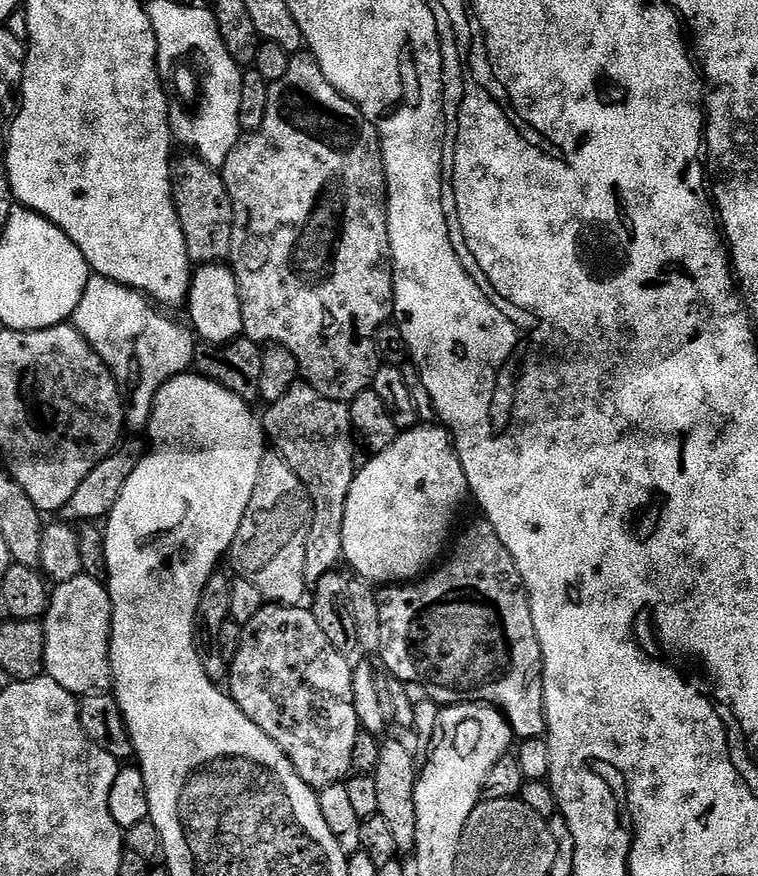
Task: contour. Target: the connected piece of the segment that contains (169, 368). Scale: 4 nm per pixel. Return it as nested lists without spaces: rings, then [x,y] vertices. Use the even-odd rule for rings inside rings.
[[[92,274],[88,277],[88,285],[82,294],[82,302],[78,302],[74,314],[70,317],[71,327],[77,328],[92,343],[92,348],[100,355],[102,362],[110,369],[112,377],[119,384],[126,401],[126,424],[129,429],[147,429],[158,390],[175,376],[185,375],[194,364],[198,344],[193,333],[185,325],[184,329],[178,321],[163,316],[159,311],[163,312],[143,292],[135,292],[125,284]]]

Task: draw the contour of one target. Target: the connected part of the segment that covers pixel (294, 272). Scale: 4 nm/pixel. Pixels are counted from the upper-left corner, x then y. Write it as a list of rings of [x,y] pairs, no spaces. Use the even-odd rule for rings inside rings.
[[[304,50],[293,52],[290,55],[290,66],[286,66],[286,78],[268,86],[268,105],[266,118],[262,118],[262,126],[241,139],[226,158],[222,175],[234,206],[230,267],[236,275],[242,302],[243,335],[261,346],[279,346],[290,350],[300,367],[300,376],[326,398],[350,402],[358,394],[369,391],[378,367],[376,336],[394,316],[394,286],[388,241],[388,183],[376,126],[365,118],[357,104],[350,102],[338,89],[330,86],[316,59]]]

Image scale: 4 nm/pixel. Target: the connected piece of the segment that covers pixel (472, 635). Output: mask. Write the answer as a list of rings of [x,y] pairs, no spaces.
[[[479,523],[470,525],[461,534],[452,557],[448,561],[445,559],[435,570],[415,582],[384,586],[377,591],[376,601],[381,614],[378,656],[384,659],[393,677],[405,684],[420,682],[426,686],[430,701],[437,705],[493,704],[504,713],[520,740],[538,740],[548,731],[548,715],[544,701],[542,650],[534,630],[534,614],[518,566],[514,558],[510,558],[510,550],[502,546],[502,538],[498,538],[494,526]]]

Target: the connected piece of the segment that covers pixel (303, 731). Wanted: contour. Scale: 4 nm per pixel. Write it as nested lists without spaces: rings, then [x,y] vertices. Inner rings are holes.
[[[268,602],[258,610],[258,614],[254,614],[254,618],[250,618],[248,624],[243,625],[237,654],[230,661],[226,688],[232,697],[232,701],[244,711],[246,718],[253,720],[280,747],[286,754],[288,761],[294,766],[298,778],[302,778],[302,782],[306,782],[313,790],[319,790],[331,784],[339,784],[353,771],[352,759],[354,758],[355,740],[362,733],[358,710],[354,710],[354,690],[352,689],[353,665],[351,663],[348,664],[348,660],[344,656],[347,655],[341,649],[332,645],[330,638],[326,638],[326,634],[322,634],[322,626],[318,626],[314,614],[307,607]]]

